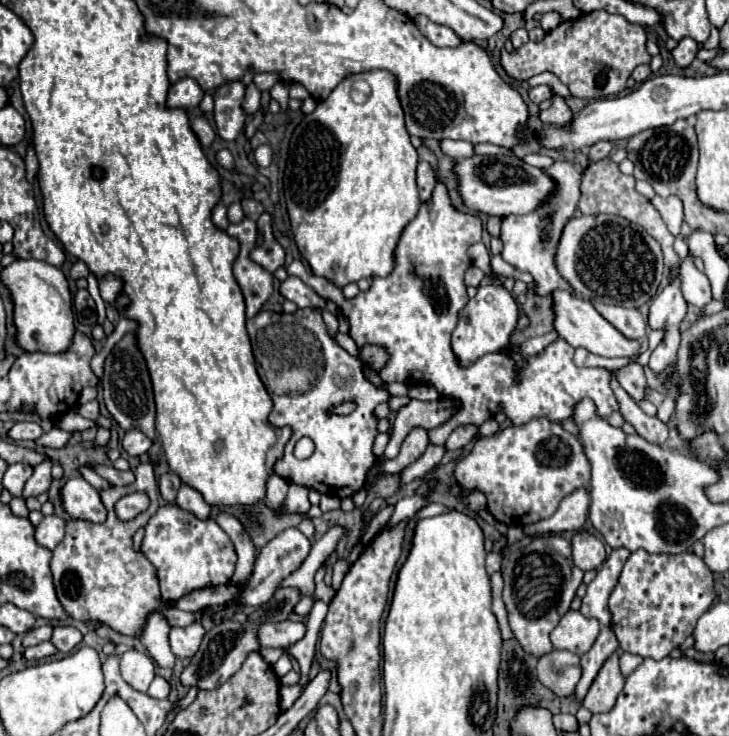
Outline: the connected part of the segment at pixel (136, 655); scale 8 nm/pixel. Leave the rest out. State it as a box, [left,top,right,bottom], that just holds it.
[120,650,154,692]

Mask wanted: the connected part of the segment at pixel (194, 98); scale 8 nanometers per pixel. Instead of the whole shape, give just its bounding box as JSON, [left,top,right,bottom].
[166,78,204,112]

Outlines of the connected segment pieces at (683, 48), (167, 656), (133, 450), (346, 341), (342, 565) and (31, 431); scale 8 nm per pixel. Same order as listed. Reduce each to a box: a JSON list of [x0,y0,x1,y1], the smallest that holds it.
[[672,38,698,68],[140,622,176,668],[122,430,152,456],[336,334,360,358],[332,560,350,590],[8,422,44,440]]

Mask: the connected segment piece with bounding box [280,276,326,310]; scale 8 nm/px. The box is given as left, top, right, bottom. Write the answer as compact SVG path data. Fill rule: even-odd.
M288 276L282 284L280 284L280 294L286 300L296 302L300 308L324 308L326 300L322 300L314 290L310 290L298 276Z

